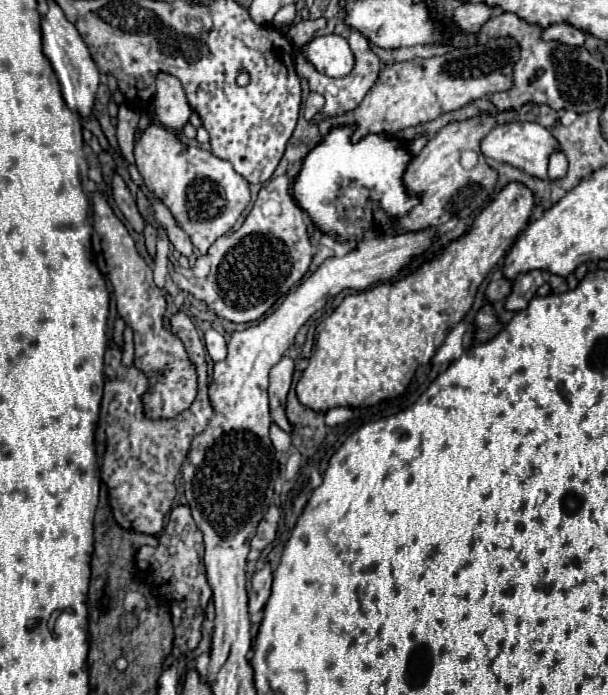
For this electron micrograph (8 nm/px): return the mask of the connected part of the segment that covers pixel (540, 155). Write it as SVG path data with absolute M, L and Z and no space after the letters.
M510 121L510 123L498 123L496 127L490 129L490 133L482 139L480 143L484 157L490 157L494 161L510 163L518 169L524 169L526 173L546 179L546 167L548 167L548 157L554 149L558 149L558 143L554 141L550 129L542 127L540 123L522 123L522 121Z

